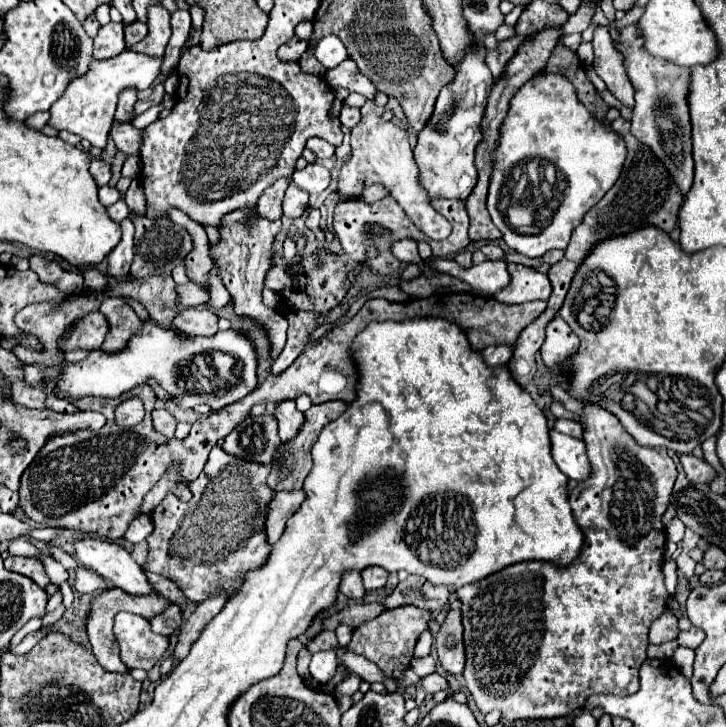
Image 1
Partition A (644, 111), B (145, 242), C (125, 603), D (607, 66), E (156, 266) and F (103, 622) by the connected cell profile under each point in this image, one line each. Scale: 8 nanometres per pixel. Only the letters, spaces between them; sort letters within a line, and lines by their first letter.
A
B E
C F
D

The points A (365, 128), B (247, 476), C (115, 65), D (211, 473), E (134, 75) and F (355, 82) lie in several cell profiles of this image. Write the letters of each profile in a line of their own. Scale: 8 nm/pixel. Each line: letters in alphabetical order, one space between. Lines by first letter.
A
B D
C E
F

